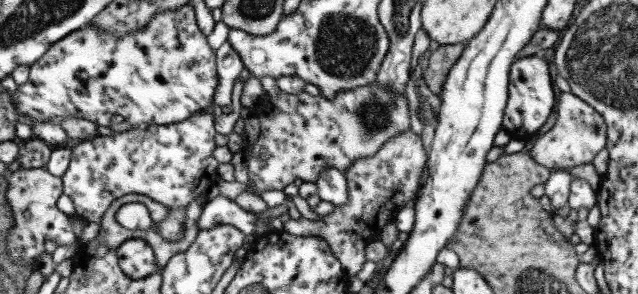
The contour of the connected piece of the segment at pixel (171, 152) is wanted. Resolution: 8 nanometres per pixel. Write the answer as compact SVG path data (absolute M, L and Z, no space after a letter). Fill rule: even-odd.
M205 111L195 112L181 120L181 122L165 125L140 126L125 132L117 132L114 136L97 135L83 141L78 141L72 148L72 156L68 169L63 176L62 191L69 196L75 205L77 218L85 223L95 222L101 224L101 218L109 205L121 196L147 195L158 202L161 208L167 209L171 216L158 223L158 230L163 239L177 241L179 234L183 233L185 223L185 207L193 202L197 196L206 195L213 184L217 184L221 177L217 173L219 162L213 157L213 150L217 148L215 136L217 132L213 127L213 115Z

